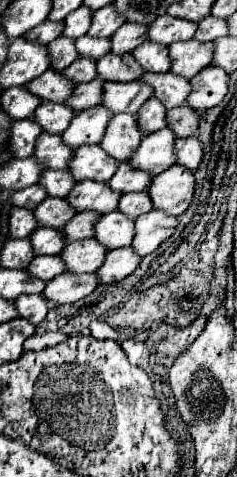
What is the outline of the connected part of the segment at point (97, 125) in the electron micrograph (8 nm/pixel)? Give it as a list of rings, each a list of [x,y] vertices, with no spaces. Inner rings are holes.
[[[102,104],[88,108],[74,116],[70,128],[62,134],[62,138],[74,150],[82,144],[100,144],[100,138],[108,126],[108,118],[112,118],[112,112]]]

